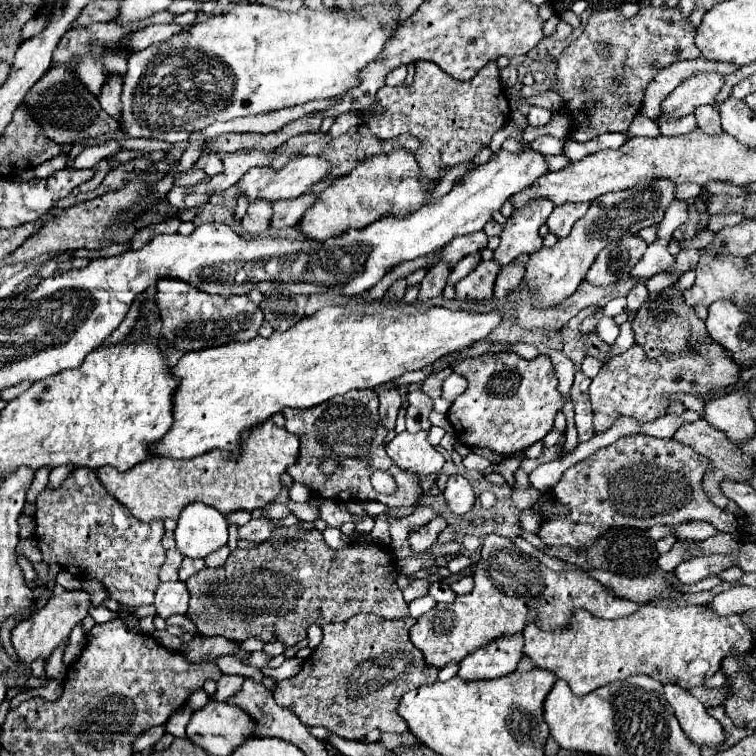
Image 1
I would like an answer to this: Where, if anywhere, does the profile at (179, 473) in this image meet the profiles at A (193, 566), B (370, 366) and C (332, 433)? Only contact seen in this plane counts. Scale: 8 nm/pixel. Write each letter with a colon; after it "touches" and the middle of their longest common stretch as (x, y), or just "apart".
A: apart
B: touches (212, 449)
C: touches (299, 446)

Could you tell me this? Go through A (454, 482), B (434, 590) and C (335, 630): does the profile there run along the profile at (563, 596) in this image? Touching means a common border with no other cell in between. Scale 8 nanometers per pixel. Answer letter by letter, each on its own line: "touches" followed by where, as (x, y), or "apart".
A: apart
B: touches (451, 602)
C: touches (419, 649)

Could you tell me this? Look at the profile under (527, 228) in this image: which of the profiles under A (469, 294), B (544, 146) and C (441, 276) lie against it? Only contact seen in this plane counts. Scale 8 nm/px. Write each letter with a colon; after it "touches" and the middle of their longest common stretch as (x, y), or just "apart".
A: touches (497, 262)
B: apart
C: apart

